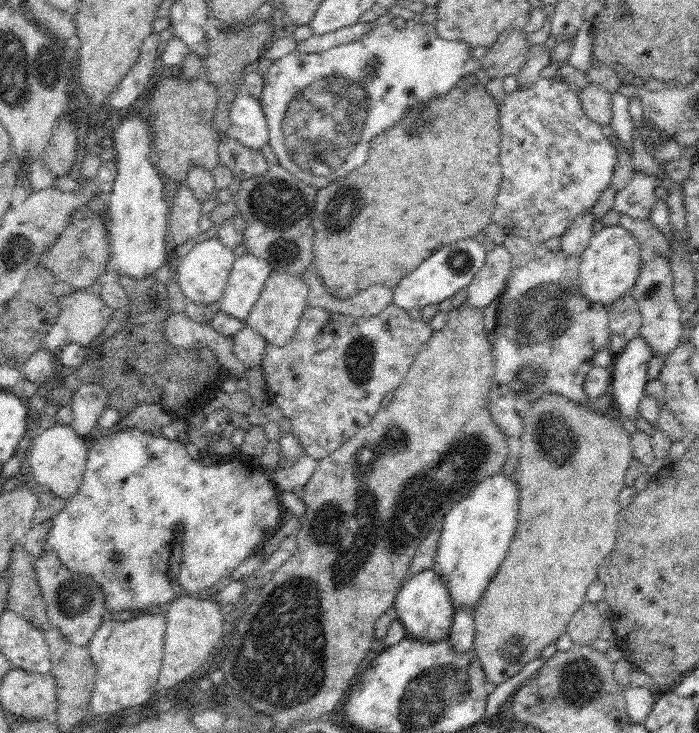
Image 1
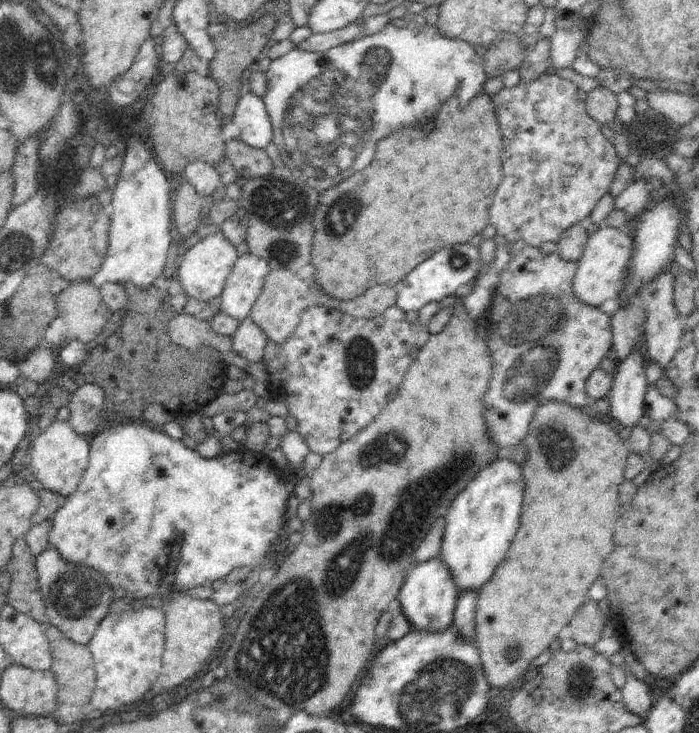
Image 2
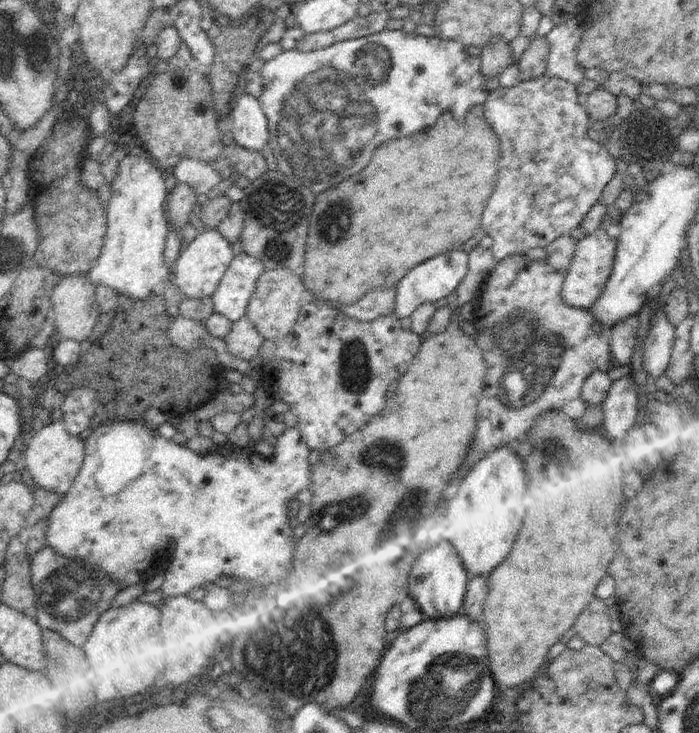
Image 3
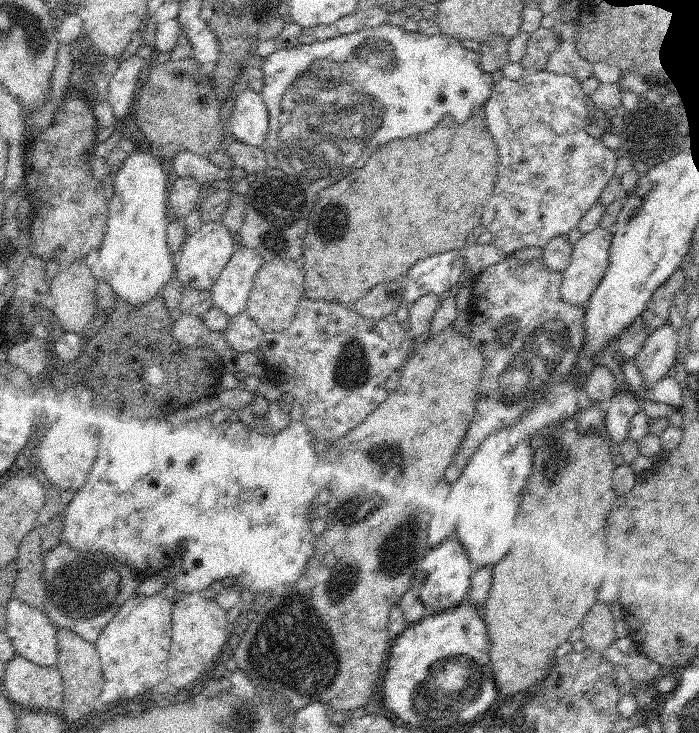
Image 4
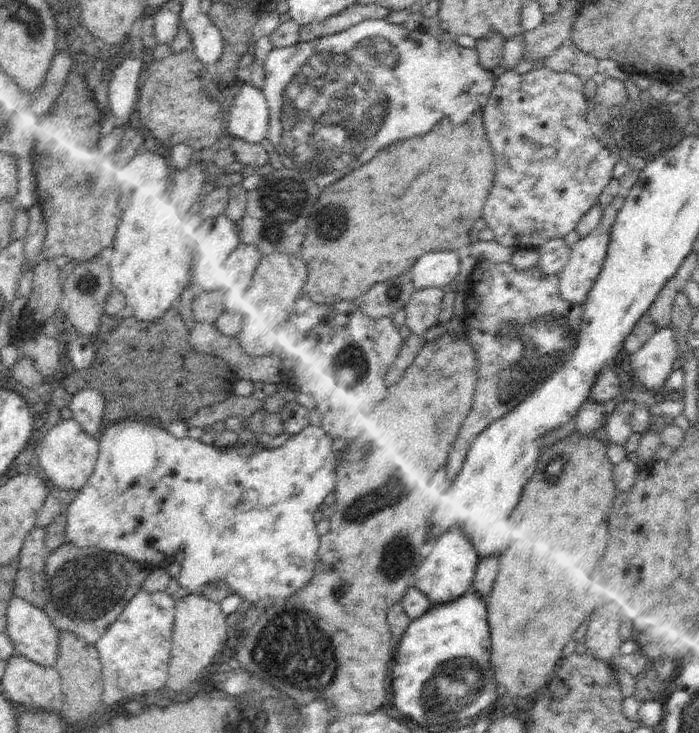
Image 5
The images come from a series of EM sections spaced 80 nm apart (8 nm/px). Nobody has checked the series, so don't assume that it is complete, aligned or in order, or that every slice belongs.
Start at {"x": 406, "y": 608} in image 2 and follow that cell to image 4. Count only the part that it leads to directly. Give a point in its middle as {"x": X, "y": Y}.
{"x": 443, "y": 581}

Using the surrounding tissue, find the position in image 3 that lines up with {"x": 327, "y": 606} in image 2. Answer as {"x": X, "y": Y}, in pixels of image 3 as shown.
{"x": 332, "y": 601}

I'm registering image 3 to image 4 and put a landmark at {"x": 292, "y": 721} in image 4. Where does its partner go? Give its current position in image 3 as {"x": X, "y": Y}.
{"x": 292, "y": 717}

